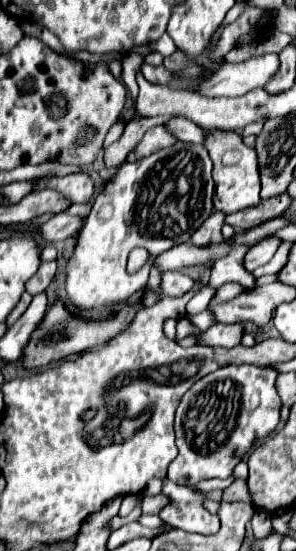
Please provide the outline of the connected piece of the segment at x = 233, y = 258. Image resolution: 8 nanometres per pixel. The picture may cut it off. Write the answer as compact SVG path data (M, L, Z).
M237 244L221 260L217 260L211 268L208 285L219 288L225 282L239 282L239 284L243 284L247 288L255 288L257 280L253 278L253 274L249 274L243 268L243 256L247 254L247 250L251 246L253 244Z

